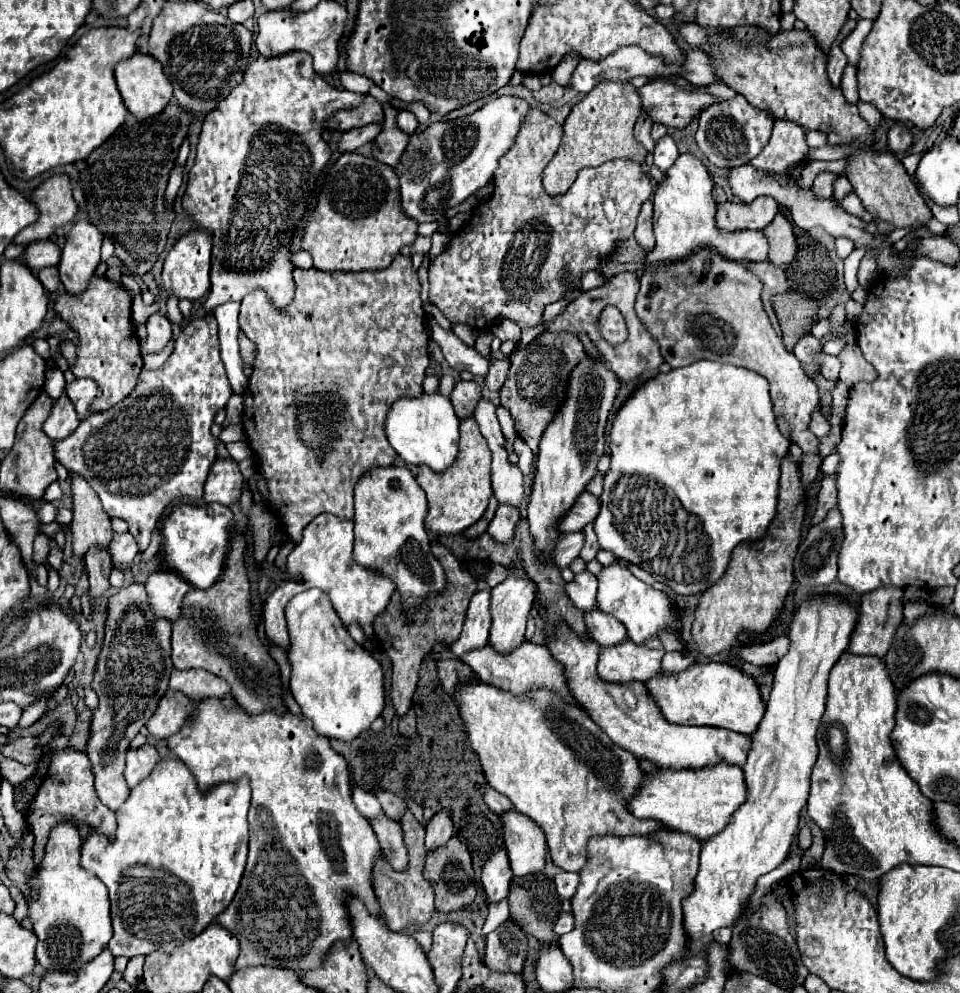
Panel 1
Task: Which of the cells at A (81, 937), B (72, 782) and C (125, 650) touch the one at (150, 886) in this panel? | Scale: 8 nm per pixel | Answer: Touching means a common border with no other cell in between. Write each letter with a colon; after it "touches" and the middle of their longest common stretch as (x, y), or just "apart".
A: touches (106, 890)
B: touches (104, 835)
C: touches (124, 801)

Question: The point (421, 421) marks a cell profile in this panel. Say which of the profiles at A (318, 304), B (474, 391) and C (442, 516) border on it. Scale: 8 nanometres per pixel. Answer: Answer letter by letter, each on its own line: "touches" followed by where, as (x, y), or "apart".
A: touches (386, 417)
B: touches (454, 408)
C: touches (455, 456)

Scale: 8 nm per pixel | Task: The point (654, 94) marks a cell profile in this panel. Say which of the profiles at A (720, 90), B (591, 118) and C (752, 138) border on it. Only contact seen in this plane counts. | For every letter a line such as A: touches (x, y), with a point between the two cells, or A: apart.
A: touches (710, 95)
B: touches (640, 100)
C: touches (706, 107)

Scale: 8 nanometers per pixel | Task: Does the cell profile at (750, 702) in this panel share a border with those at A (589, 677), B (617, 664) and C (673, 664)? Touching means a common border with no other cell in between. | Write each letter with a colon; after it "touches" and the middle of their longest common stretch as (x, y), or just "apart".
A: touches (689, 725)
B: touches (653, 677)
C: touches (678, 671)

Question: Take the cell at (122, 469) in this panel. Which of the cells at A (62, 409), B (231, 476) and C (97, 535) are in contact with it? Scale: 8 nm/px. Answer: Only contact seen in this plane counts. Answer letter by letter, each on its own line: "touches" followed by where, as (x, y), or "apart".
A: touches (71, 433)
B: touches (206, 479)
C: touches (95, 493)

